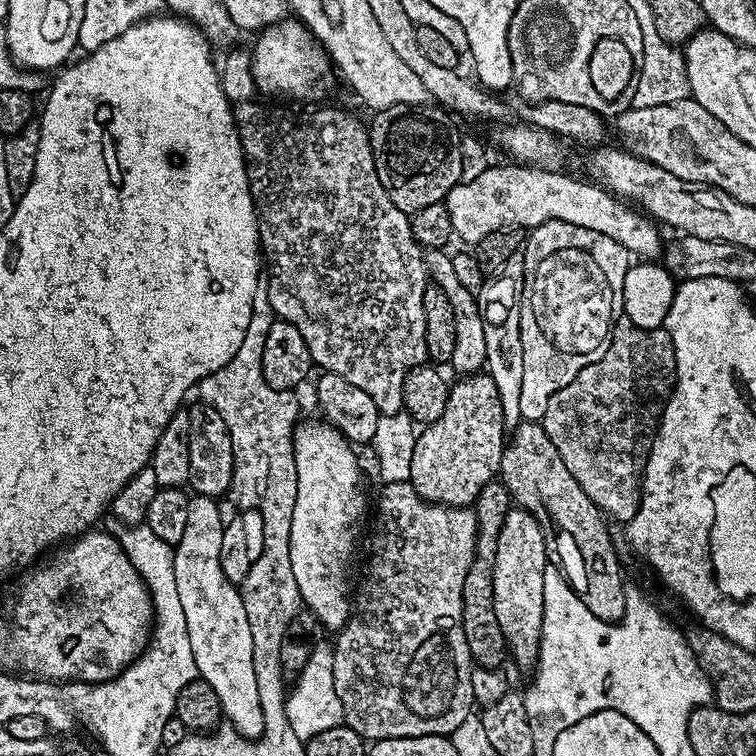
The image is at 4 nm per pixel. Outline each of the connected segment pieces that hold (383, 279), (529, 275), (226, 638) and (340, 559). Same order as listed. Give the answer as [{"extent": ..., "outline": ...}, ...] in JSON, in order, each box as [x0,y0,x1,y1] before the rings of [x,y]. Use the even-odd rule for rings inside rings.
[{"extent":[235,100,430,415],"outline":[[[242,100],[235,105],[236,129],[244,147],[244,161],[248,171],[248,181],[252,191],[252,201],[256,204],[256,225],[260,228],[260,246],[262,256],[272,265],[267,265],[266,291],[273,313],[279,319],[298,326],[298,334],[306,338],[306,346],[312,355],[313,365],[323,371],[333,372],[346,382],[354,382],[358,390],[366,390],[383,415],[399,413],[404,406],[402,386],[406,374],[412,368],[428,360],[426,350],[426,310],[424,309],[424,287],[430,283],[428,268],[424,265],[424,252],[417,244],[412,233],[412,221],[409,213],[398,210],[390,202],[390,194],[378,178],[378,170],[372,153],[372,143],[368,137],[368,128],[360,125],[352,116],[347,116],[340,108],[316,108],[313,112],[295,112],[292,108],[271,108],[268,104],[256,104],[252,100]]]},{"extent":[518,220,630,422],"outline":[[[547,220],[545,224],[531,229],[529,238],[522,248],[524,258],[524,290],[520,298],[520,329],[522,330],[522,394],[518,394],[518,406],[520,407],[520,419],[524,422],[540,422],[544,420],[546,406],[550,406],[550,398],[562,386],[569,384],[575,376],[586,366],[598,362],[606,354],[606,350],[612,341],[612,328],[620,319],[624,311],[622,302],[622,286],[626,282],[626,274],[630,267],[630,253],[614,238],[606,234],[598,234],[598,230],[590,230],[586,226],[574,226],[570,222],[561,220]]]},{"extent":[170,494,264,738],"outline":[[[194,494],[189,497],[185,531],[180,543],[173,547],[170,567],[176,597],[182,606],[182,616],[186,622],[186,634],[190,634],[190,650],[194,654],[199,679],[205,680],[210,690],[218,694],[220,710],[227,723],[244,736],[255,738],[264,733],[264,715],[258,698],[258,680],[254,678],[254,638],[250,638],[250,618],[246,618],[246,606],[242,606],[240,589],[229,582],[226,574],[222,574],[220,545],[226,522],[217,504],[219,503],[210,496]]]},{"extent":[290,420,368,630],"outline":[[[306,420],[297,423],[296,431],[292,434],[298,498],[294,502],[294,514],[290,522],[290,570],[294,570],[294,582],[298,582],[303,607],[316,615],[325,630],[339,630],[352,615],[354,607],[354,588],[348,585],[348,567],[352,564],[352,551],[356,548],[356,539],[364,524],[368,496],[364,493],[364,472],[356,457],[357,449],[327,420]]]}]

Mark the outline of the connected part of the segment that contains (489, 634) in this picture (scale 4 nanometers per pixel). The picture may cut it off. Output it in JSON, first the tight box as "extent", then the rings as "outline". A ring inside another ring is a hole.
{"extent":[462,482,513,669],"outline":[[[493,482],[482,486],[474,505],[476,513],[476,549],[474,560],[480,560],[480,568],[476,572],[466,574],[466,582],[462,582],[462,630],[466,634],[466,646],[470,646],[473,665],[482,668],[499,669],[509,659],[508,643],[502,634],[502,626],[498,626],[498,618],[494,613],[494,554],[498,554],[498,534],[502,534],[502,523],[506,522],[506,514],[513,507],[512,495],[503,482]]]}

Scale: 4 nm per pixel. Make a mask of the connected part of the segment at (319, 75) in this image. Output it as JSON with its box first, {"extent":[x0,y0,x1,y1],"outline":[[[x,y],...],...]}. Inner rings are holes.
{"extent":[250,23,330,100],"outline":[[[301,23],[292,26],[269,26],[255,37],[256,49],[250,52],[250,67],[257,93],[269,92],[272,96],[284,96],[293,92],[312,100],[324,88],[330,72],[330,57]]]}

